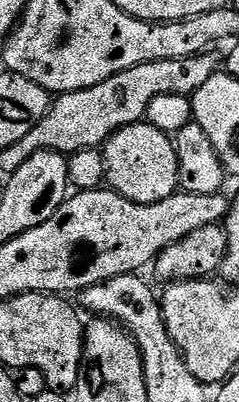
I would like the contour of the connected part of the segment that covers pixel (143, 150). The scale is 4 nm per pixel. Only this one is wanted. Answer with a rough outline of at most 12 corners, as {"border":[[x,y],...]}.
{"border":[[147,123],[102,146],[107,184],[134,203],[180,189],[176,142]]}

